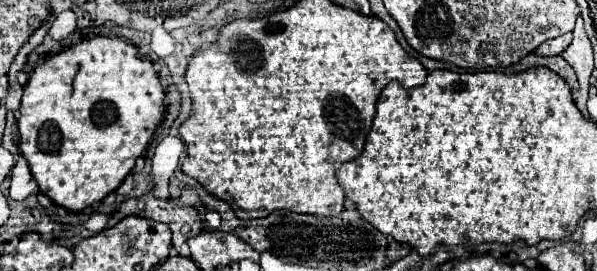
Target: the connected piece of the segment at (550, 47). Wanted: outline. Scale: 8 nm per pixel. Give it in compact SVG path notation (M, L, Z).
M564 33L564 35L560 35L560 37L554 37L554 39L544 41L544 43L536 49L536 53L540 53L540 55L560 55L560 53L570 45L570 41L572 41L572 33Z

